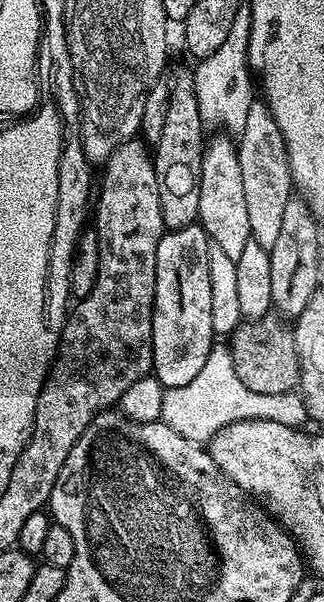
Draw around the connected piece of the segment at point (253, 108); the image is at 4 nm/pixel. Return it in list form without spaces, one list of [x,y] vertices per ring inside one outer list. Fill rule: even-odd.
[[[254,102],[250,106],[246,126],[238,133],[236,157],[238,166],[242,166],[242,190],[246,190],[246,214],[250,217],[252,239],[270,250],[282,231],[282,214],[286,202],[293,199],[294,185],[288,151],[267,104]]]

